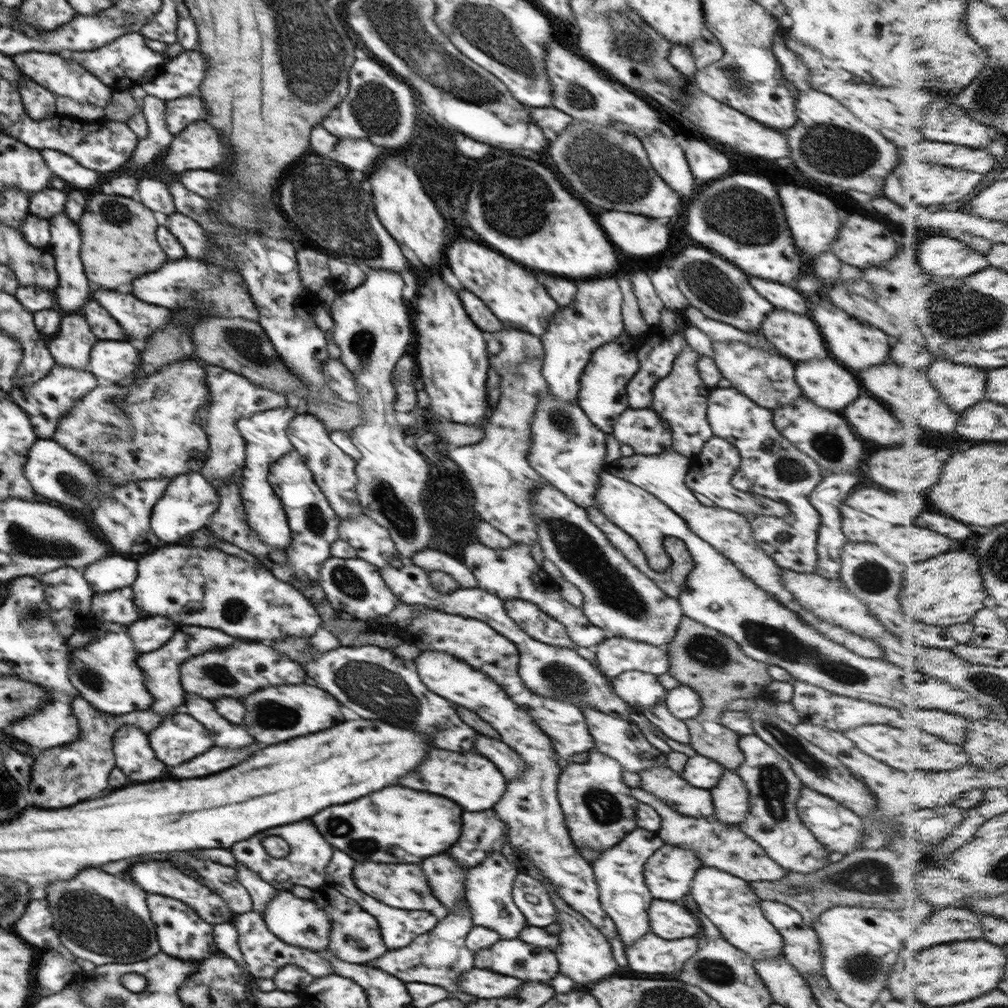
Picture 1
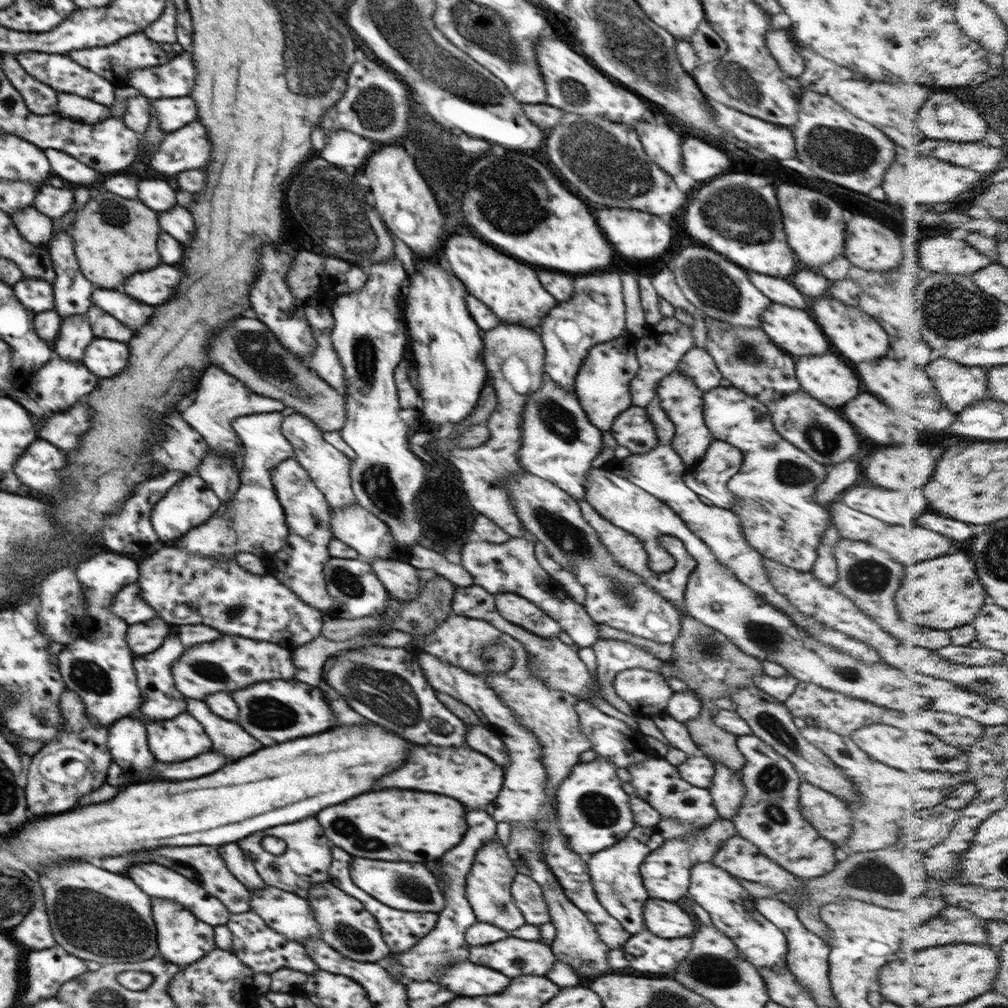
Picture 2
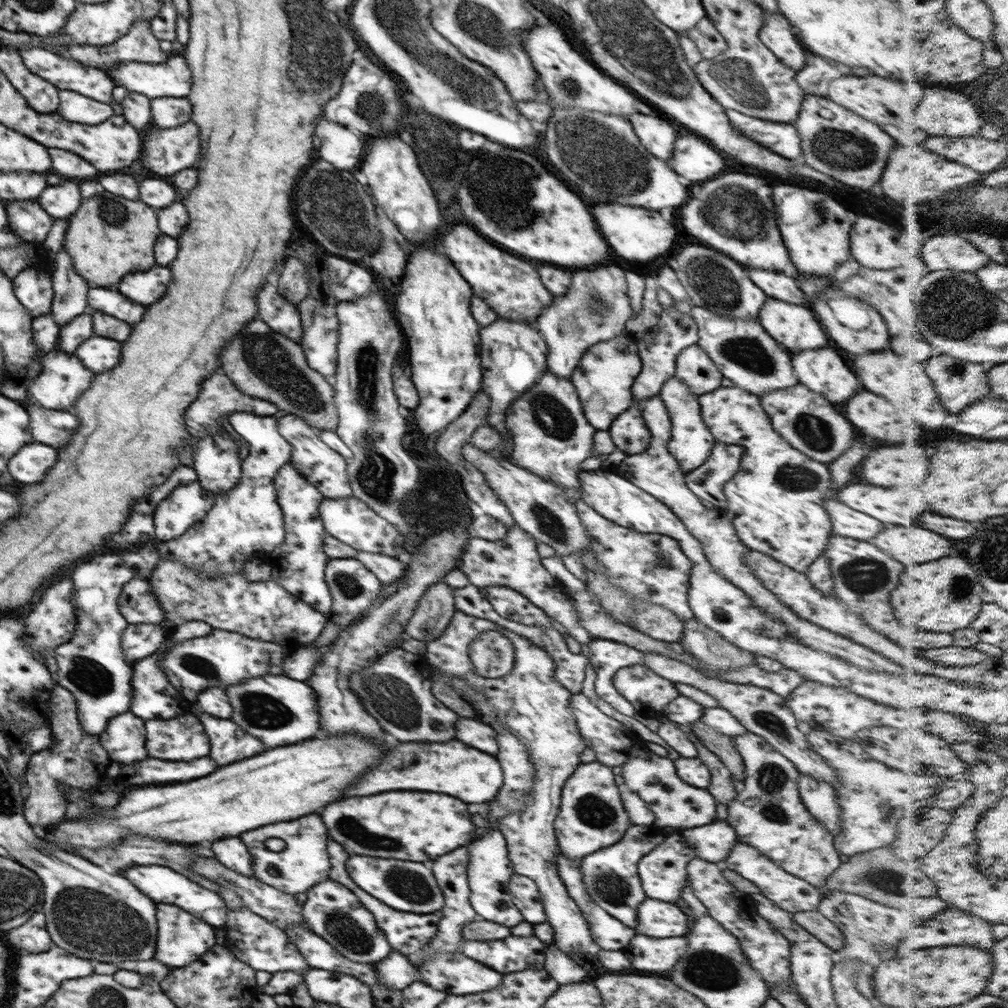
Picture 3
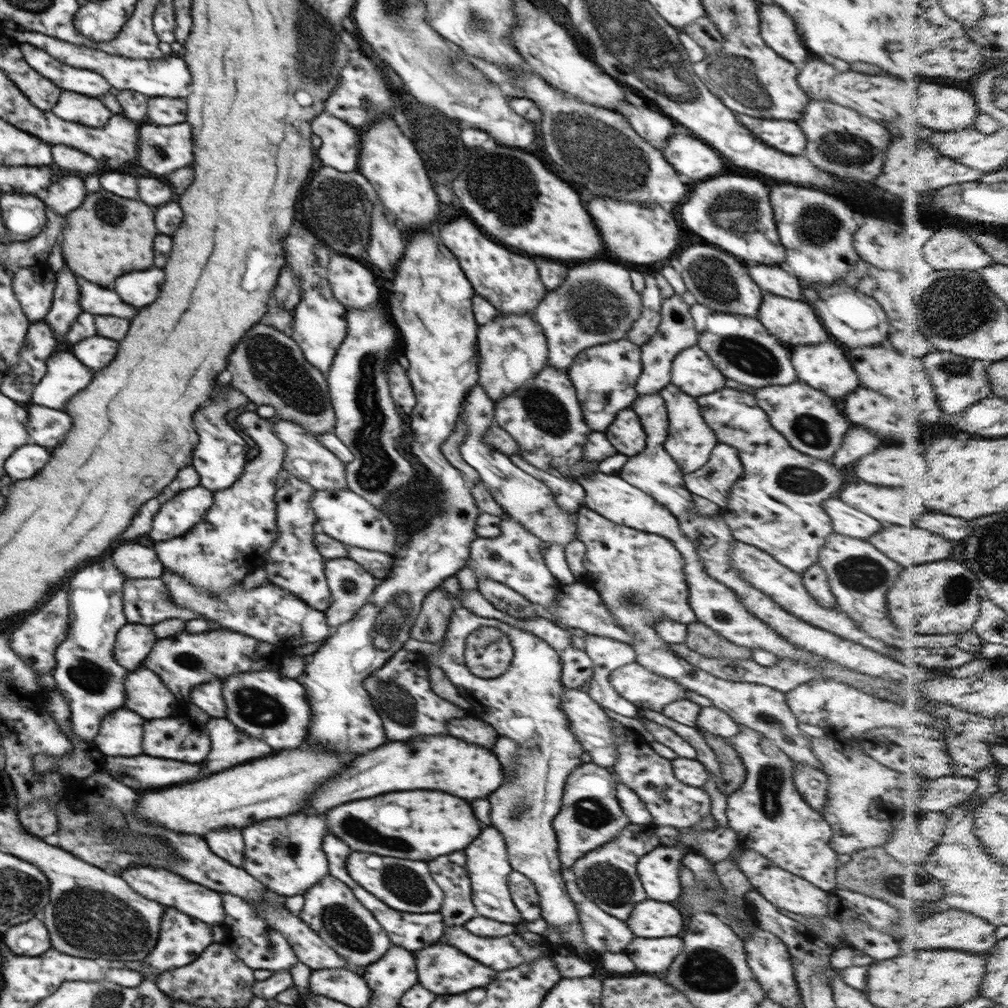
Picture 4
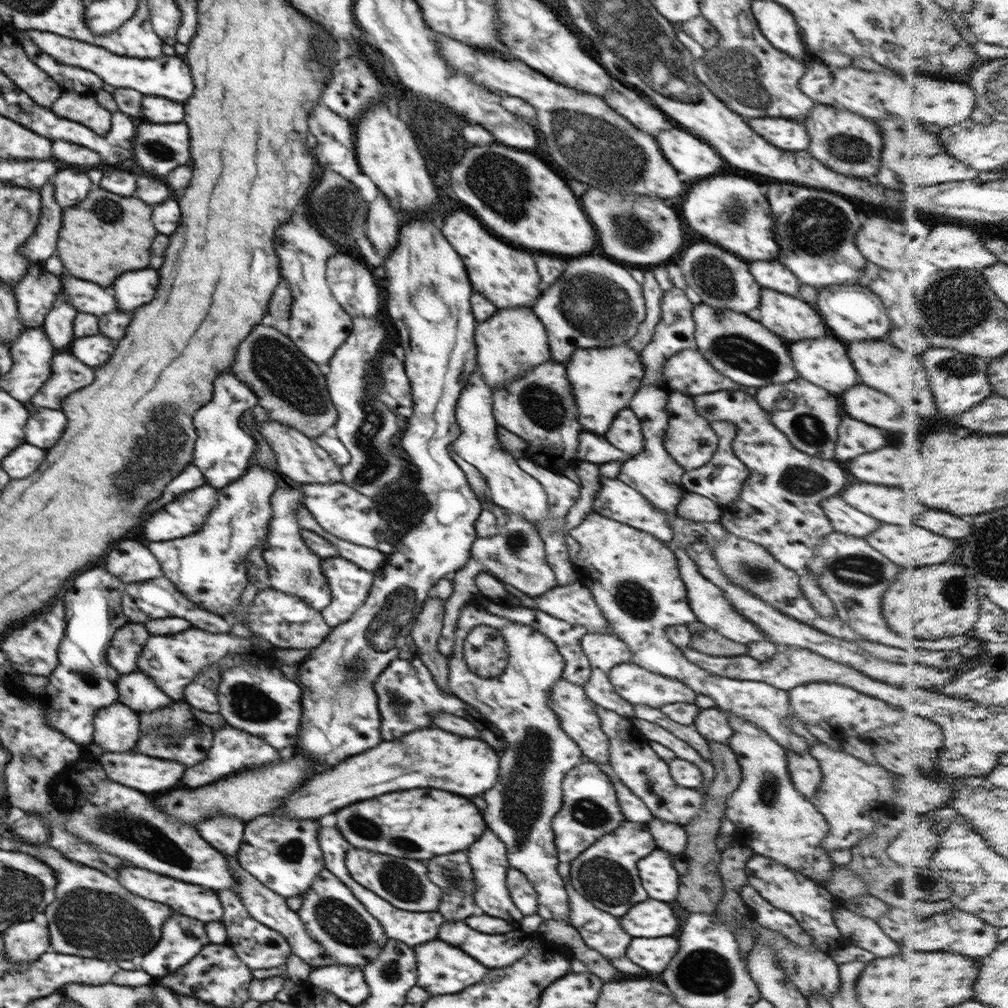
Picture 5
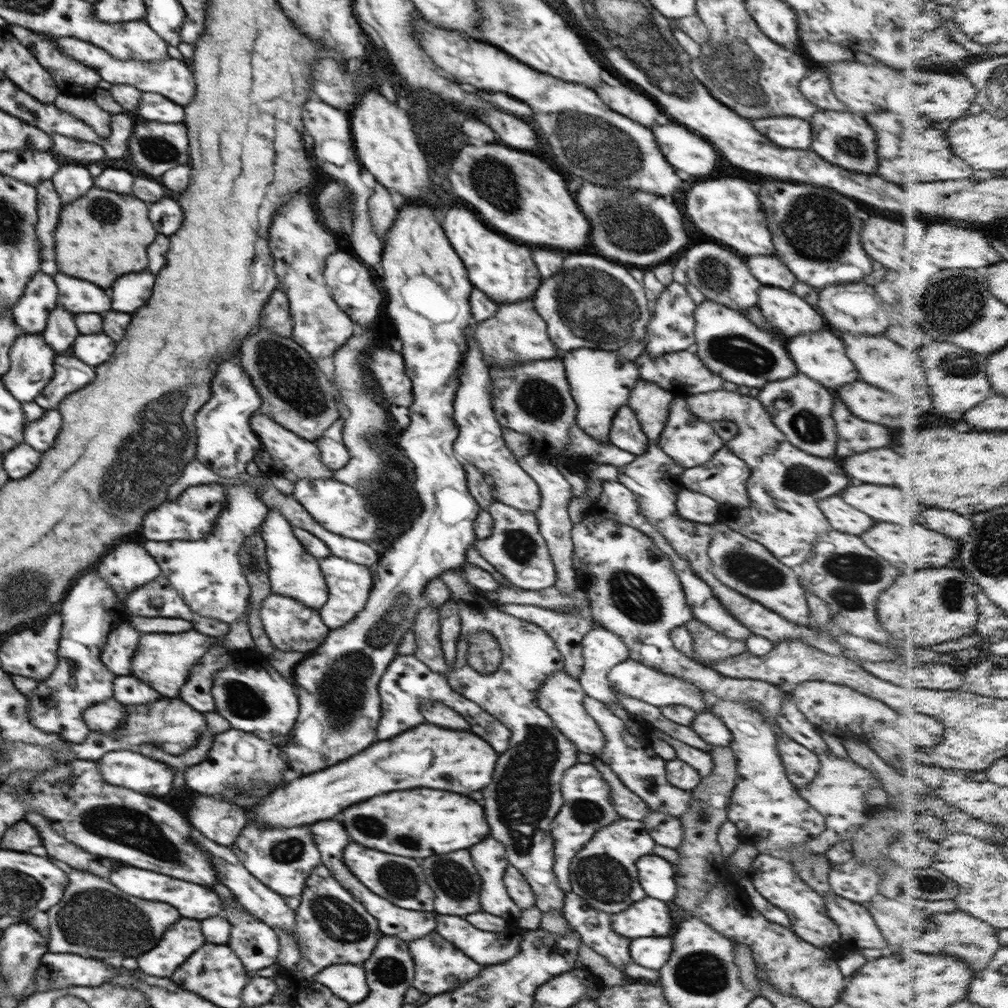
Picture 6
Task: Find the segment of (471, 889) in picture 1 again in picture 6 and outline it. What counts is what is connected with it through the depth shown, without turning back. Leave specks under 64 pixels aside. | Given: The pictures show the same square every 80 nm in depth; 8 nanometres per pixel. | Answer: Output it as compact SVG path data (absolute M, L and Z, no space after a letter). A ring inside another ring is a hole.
M486 838L480 844L470 848L473 864L480 872L482 886L480 889L481 910L503 918L512 927L521 917L521 908L510 898L504 886L503 874L509 866L505 857L505 846L494 838Z

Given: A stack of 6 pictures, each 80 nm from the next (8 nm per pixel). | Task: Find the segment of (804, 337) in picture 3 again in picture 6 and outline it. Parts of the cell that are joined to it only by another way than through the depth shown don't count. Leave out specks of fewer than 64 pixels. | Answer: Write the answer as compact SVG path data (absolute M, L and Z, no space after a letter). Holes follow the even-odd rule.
M760 286L757 293L761 313L777 332L788 334L788 339L802 332L824 328L819 310L802 298L796 298L796 294L772 286Z

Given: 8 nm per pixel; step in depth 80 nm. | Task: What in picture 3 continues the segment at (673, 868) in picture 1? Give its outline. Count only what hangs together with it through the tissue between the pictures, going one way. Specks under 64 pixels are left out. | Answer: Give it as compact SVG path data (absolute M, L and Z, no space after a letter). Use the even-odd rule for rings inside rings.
M714 821L704 826L681 829L668 834L654 850L643 856L637 864L637 871L645 895L657 901L674 902L674 900L678 900L680 892L686 884L689 862L693 858L712 863L726 860L737 841L737 832L726 821Z

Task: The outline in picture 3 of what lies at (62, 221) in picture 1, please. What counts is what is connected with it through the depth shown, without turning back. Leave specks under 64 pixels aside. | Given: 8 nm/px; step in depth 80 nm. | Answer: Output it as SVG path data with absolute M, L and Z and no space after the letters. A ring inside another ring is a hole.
M64 250L56 256L56 268L52 275L53 301L50 313L54 322L62 327L76 316L88 312L88 282L74 272L72 260Z

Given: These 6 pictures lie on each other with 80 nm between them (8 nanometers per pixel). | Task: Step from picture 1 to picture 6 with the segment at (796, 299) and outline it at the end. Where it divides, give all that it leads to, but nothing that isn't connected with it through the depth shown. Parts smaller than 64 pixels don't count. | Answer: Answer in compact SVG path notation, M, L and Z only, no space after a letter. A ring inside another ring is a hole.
M775 255L752 256L752 258L745 258L745 262L748 264L748 268L750 268L750 273L761 284L780 286L780 288L790 290L794 286L794 282L796 282L792 272Z

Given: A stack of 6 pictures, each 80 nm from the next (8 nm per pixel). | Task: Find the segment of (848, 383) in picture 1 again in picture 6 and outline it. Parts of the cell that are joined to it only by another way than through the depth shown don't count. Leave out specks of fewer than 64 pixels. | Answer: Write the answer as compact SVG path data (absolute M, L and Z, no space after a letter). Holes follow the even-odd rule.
M820 330L820 332L812 332L812 334L800 334L794 338L788 339L788 352L792 360L796 362L798 370L802 374L806 374L808 378L820 382L826 388L840 388L842 384L854 382L858 378L858 370L854 368L852 360L846 356L846 348L844 342L840 338L836 338L832 332Z

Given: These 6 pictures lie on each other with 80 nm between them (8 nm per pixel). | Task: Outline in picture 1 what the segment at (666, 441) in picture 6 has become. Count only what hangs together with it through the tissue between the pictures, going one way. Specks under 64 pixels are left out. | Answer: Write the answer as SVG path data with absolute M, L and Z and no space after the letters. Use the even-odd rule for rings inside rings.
M688 344L673 364L668 376L661 378L653 388L653 408L659 416L671 426L673 450L685 457L692 458L698 454L703 446L713 437L712 429L707 421L707 396L711 389L704 386L695 362L700 354Z

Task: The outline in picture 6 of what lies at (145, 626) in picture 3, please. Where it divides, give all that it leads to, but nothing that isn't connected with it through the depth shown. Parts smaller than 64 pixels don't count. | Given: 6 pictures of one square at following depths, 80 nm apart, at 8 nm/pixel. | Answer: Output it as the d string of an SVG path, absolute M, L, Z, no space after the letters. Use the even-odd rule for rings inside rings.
M122 623L108 634L99 659L110 673L116 677L131 675L131 660L139 645L140 635L128 623Z

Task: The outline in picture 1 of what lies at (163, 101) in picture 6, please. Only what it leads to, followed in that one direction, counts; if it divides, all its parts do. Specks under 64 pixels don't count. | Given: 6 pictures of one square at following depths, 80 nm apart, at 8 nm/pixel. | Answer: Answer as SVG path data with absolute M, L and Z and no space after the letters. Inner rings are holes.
M199 94L165 101L168 130L174 135L182 132L189 124L206 116L205 108Z

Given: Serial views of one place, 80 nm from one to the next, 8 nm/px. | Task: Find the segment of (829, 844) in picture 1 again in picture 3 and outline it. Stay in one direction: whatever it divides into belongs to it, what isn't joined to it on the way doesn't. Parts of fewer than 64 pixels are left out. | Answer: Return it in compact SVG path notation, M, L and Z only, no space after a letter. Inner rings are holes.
M805 774L798 777L797 785L806 810L816 822L824 823L833 836L838 834L841 829L840 807L833 786Z

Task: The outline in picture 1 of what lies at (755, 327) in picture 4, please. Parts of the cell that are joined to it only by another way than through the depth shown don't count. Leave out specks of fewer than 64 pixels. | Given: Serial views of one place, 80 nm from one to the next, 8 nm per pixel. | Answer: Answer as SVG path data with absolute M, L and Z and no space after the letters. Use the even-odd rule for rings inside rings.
M714 342L714 362L721 376L730 381L732 387L751 398L758 406L774 410L791 403L800 396L800 388L794 380L794 364L780 353L752 348L746 342Z

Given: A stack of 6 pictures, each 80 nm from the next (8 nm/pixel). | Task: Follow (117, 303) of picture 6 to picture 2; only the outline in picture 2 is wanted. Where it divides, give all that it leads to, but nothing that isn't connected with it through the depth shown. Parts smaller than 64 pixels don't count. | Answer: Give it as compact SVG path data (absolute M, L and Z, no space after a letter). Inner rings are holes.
M156 266L128 278L128 282L124 282L124 292L144 304L164 304L170 300L170 290L174 292L178 288L180 274L182 272L176 266Z

